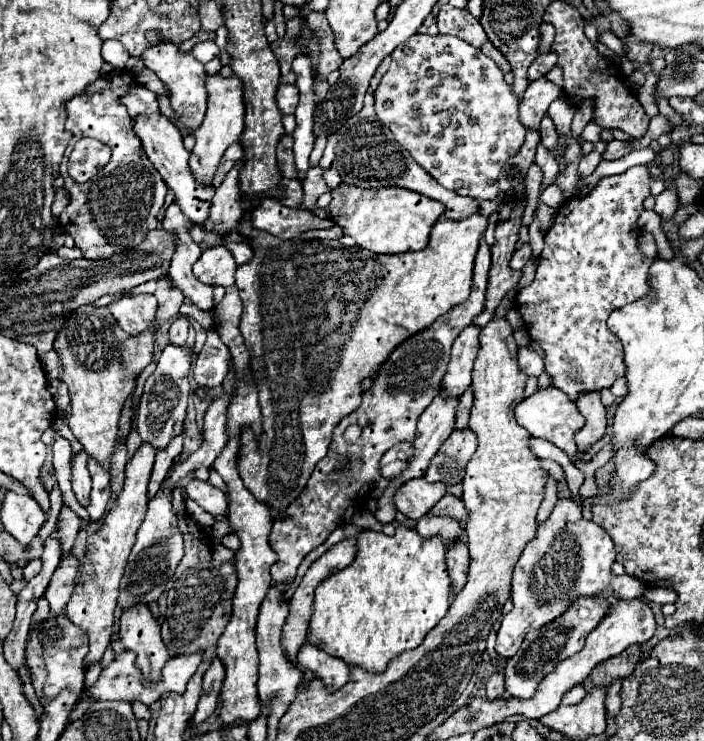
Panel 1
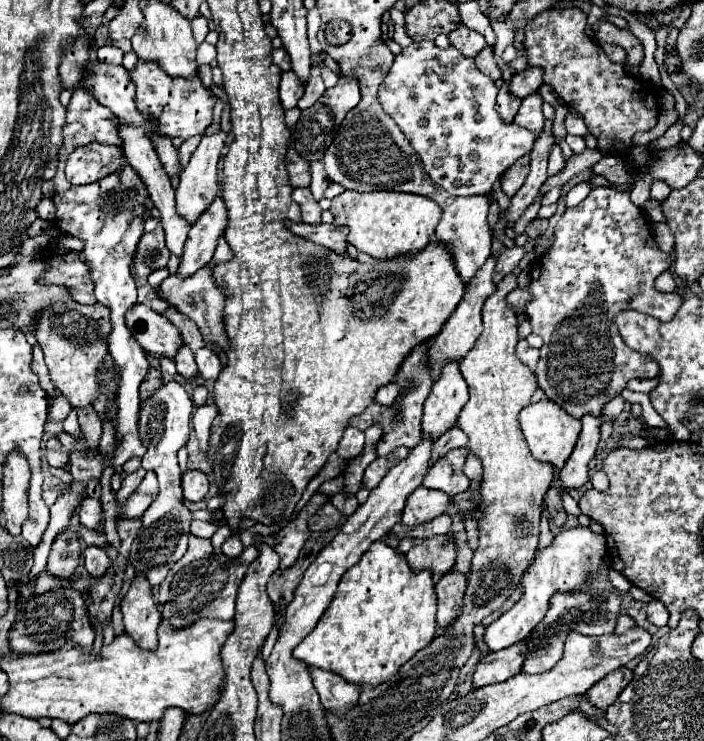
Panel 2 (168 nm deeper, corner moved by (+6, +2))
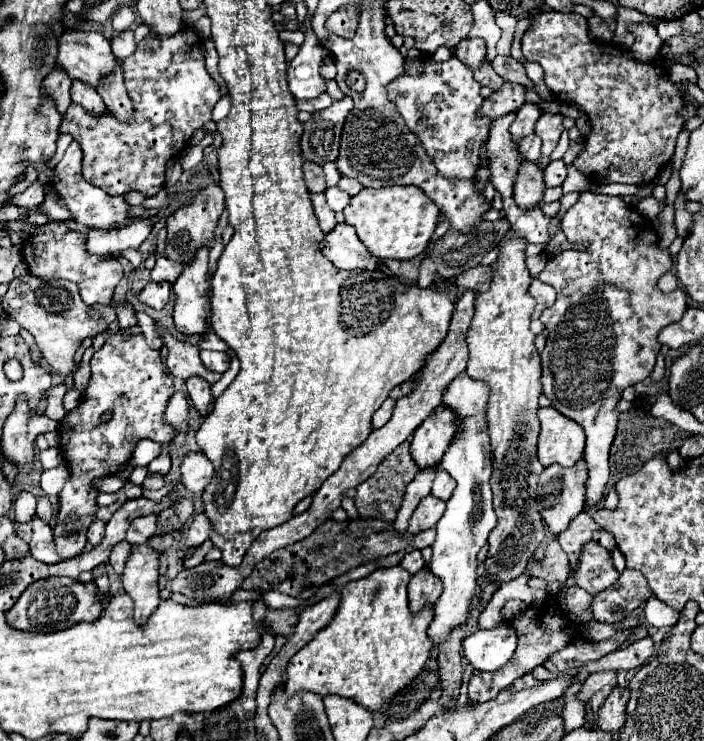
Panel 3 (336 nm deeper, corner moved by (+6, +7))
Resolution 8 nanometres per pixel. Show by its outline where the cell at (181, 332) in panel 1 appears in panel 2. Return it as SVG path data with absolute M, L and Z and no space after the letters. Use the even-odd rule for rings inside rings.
M187 345L177 353L175 365L177 365L177 373L181 377L185 377L187 381L193 381L197 377L197 363L195 363L193 353L191 353L191 349Z

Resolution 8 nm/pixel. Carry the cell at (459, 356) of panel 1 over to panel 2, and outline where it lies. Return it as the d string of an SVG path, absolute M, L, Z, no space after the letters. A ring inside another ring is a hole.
M457 363L445 365L441 377L433 383L431 393L423 407L421 421L423 437L437 441L443 433L447 433L457 423L457 417L467 401L469 393L465 379L461 377L459 365Z

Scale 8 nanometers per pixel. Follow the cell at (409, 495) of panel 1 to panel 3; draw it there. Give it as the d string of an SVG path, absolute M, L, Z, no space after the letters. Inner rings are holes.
M429 494L415 508L407 530L415 534L415 532L421 532L421 530L433 528L437 524L437 520L443 516L443 512L445 512L445 502L437 500L433 494Z

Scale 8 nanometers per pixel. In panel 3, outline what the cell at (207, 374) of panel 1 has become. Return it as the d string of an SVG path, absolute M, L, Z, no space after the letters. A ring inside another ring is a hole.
M201 350L201 360L203 360L203 366L207 370L213 370L213 372L225 372L229 368L229 356L225 352L213 352L213 350Z

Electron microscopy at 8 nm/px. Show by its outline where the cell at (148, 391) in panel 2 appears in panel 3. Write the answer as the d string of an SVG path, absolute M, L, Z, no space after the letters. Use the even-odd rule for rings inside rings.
M115 334L97 350L91 358L91 380L75 410L71 410L59 424L59 450L71 468L71 478L59 492L59 514L53 528L57 554L73 558L83 552L87 544L87 526L97 510L97 490L91 486L95 478L115 474L119 466L127 464L135 444L141 438L155 442L167 442L173 436L171 426L163 424L161 412L165 412L167 400L175 392L169 370L165 368L161 354L147 346L143 334ZM111 412L109 422L101 422L101 414Z

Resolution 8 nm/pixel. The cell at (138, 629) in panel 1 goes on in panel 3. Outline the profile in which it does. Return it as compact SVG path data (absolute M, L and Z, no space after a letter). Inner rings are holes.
M141 544L131 550L121 580L125 592L131 596L135 604L133 620L137 626L147 624L149 616L159 606L161 598L157 586L157 578L159 578L157 570L159 570L159 558L149 546Z

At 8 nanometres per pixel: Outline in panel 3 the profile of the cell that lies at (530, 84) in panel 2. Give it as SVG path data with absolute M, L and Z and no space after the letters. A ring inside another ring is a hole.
M505 82L497 92L493 92L489 98L485 98L479 114L489 116L489 118L497 118L497 116L503 116L507 112L513 112L525 102L527 92L529 90L521 84Z

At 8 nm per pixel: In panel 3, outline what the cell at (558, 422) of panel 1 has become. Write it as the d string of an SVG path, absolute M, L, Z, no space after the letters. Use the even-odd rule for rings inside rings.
M553 406L539 408L537 418L541 422L537 452L543 466L561 464L573 466L585 450L585 432L567 416L559 414Z

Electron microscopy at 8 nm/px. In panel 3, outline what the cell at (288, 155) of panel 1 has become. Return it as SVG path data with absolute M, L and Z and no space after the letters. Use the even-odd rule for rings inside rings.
M303 162L303 176L309 192L323 192L325 190L325 176L321 166L313 162Z

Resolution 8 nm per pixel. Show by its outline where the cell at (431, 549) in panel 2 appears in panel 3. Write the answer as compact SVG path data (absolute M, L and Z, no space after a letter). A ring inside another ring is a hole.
M421 568L417 574L411 574L409 580L409 606L413 612L421 610L427 602L435 604L435 600L441 596L441 580L433 576L431 568Z

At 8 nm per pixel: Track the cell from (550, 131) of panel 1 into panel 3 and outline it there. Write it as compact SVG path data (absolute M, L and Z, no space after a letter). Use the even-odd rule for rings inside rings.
M559 158L559 160L551 160L543 174L545 174L545 184L547 184L547 188L551 188L551 186L561 186L563 180L565 180L565 176L567 176L567 166L565 166L565 162L563 162L561 158Z

